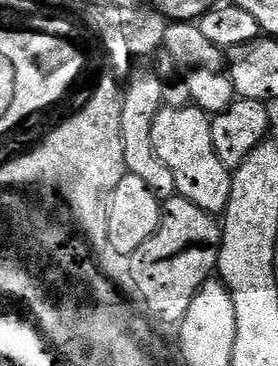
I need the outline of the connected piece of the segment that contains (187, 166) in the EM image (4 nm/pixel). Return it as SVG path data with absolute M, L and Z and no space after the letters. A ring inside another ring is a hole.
M163 106L153 122L152 144L157 158L172 171L176 193L193 202L193 206L201 206L201 210L210 216L219 218L229 202L232 173L221 162L221 158L217 158L217 150L213 150L211 122L212 117L198 106Z

